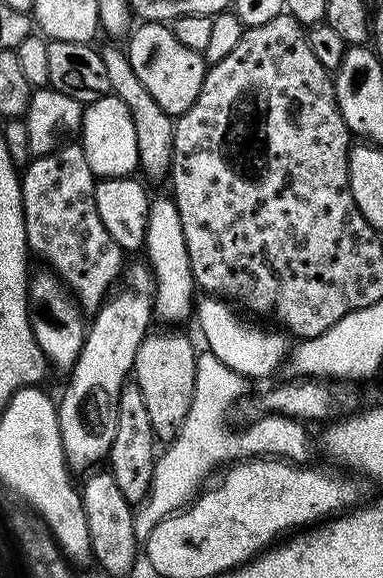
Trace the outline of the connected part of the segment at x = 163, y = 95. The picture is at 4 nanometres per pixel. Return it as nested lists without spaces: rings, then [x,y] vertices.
[[[162,22],[139,23],[129,33],[129,40],[130,45],[125,45],[124,51],[132,62],[132,70],[136,70],[136,78],[140,78],[140,82],[144,82],[148,94],[152,94],[152,98],[156,98],[156,102],[160,102],[160,106],[170,117],[177,118],[180,114],[184,114],[184,110],[188,110],[188,106],[192,106],[192,102],[196,102],[196,94],[200,94],[200,86],[206,77],[208,65],[203,53],[188,50],[188,46],[180,43],[174,31]]]

